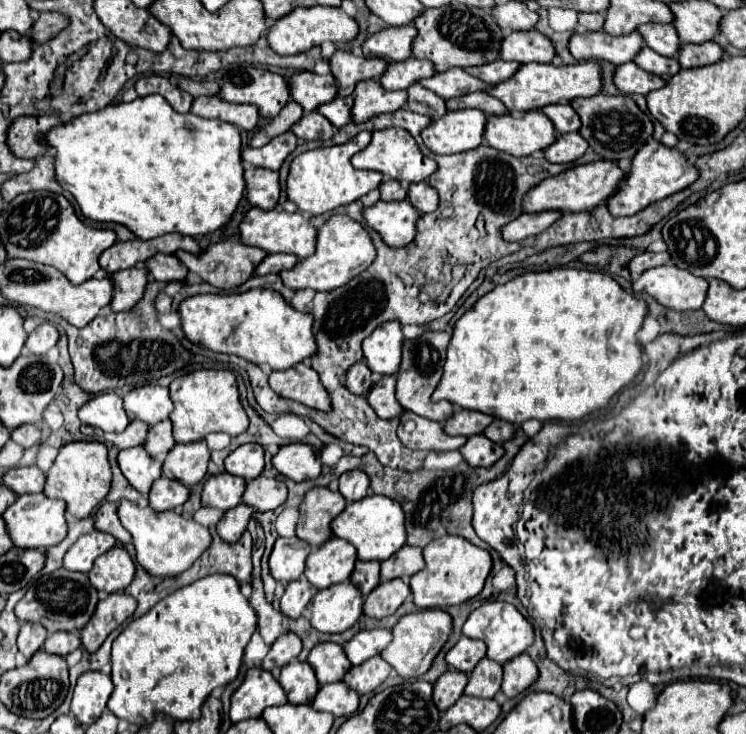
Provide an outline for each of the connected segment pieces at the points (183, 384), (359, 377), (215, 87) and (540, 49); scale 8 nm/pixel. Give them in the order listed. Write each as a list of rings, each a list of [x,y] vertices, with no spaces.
[[[204,369],[204,371],[194,371],[190,375],[182,375],[170,383],[170,397],[174,401],[174,411],[170,413],[170,421],[174,423],[176,443],[200,441],[214,431],[224,431],[236,437],[248,429],[248,417],[240,405],[238,383],[232,371]]]
[[[362,361],[362,363],[356,363],[348,369],[346,373],[346,387],[356,393],[356,395],[362,395],[366,391],[370,391],[370,387],[374,385],[372,381],[372,371],[368,369],[368,365]]]
[[[180,79],[178,87],[184,89],[186,93],[190,93],[192,97],[200,97],[200,95],[218,95],[220,85],[216,81],[192,81],[192,79]]]
[[[514,31],[504,37],[500,57],[518,63],[550,63],[556,51],[552,41],[540,31]]]

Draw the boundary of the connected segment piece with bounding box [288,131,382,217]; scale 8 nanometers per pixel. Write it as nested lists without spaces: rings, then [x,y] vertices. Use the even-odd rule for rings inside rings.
[[[362,131],[344,145],[318,147],[318,149],[300,153],[292,161],[290,175],[288,175],[288,199],[298,205],[298,211],[302,215],[314,217],[314,215],[334,211],[342,205],[358,201],[360,197],[364,197],[368,191],[376,189],[382,183],[382,173],[378,173],[378,171],[360,171],[360,169],[354,169],[352,163],[350,163],[354,153],[368,147],[370,139],[372,139],[372,133]]]

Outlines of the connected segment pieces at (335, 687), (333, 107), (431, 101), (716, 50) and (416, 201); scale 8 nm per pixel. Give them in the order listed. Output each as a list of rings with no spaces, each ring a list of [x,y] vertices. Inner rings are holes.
[[[342,681],[322,685],[312,701],[312,707],[316,711],[332,713],[334,717],[350,717],[358,711],[358,693]]]
[[[336,97],[332,103],[326,103],[324,107],[318,107],[318,111],[326,119],[332,119],[334,127],[344,127],[352,121],[352,115],[350,115],[352,105],[354,105],[352,97]]]
[[[418,83],[416,87],[408,89],[408,109],[420,115],[428,115],[428,117],[440,117],[448,111],[446,101],[442,97],[438,97],[436,93],[432,93],[430,89]]]
[[[708,41],[704,45],[682,45],[678,53],[678,61],[682,69],[712,65],[718,63],[720,57],[722,57],[722,49],[714,41]]]
[[[424,181],[420,183],[412,183],[408,189],[408,201],[420,211],[420,213],[432,213],[438,209],[440,197],[438,191],[430,185],[426,185]]]

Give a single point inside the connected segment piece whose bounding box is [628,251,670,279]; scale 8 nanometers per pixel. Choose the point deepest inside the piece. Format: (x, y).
(647, 260)

